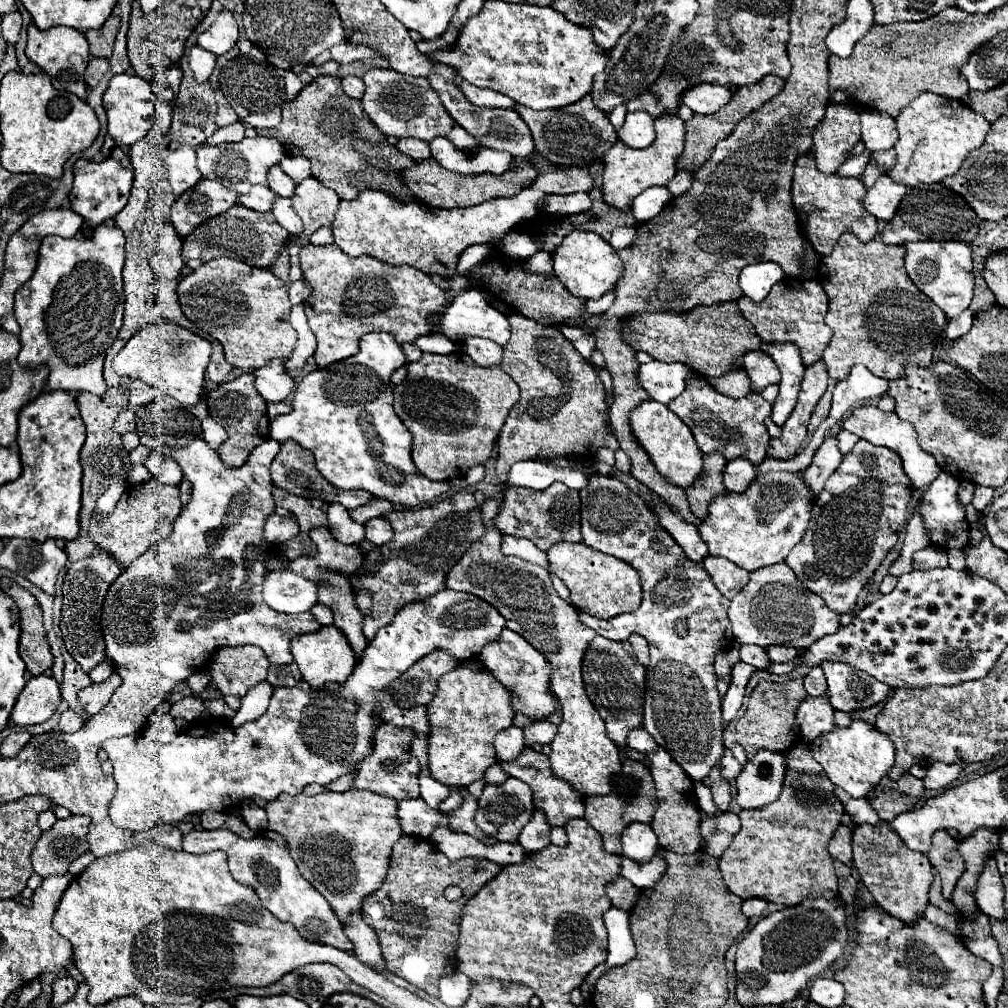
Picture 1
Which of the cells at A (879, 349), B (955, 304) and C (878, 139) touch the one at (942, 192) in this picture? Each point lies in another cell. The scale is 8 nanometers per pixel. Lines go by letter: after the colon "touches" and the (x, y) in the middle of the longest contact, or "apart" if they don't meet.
A: touches (888, 244)
B: touches (937, 240)
C: apart

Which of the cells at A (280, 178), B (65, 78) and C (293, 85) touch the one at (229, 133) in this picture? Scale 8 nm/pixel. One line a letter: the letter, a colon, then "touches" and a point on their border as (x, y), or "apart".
A: apart
B: apart
C: apart

